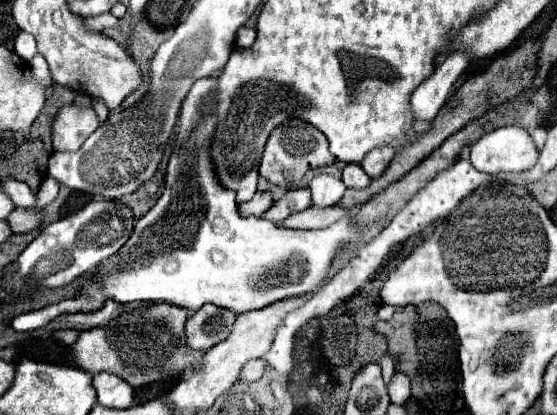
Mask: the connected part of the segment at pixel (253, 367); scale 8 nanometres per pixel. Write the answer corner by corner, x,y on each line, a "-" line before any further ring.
251,359
245,365
245,369
241,371
241,381
257,381
263,375
265,367
267,367
267,361
263,361
263,359

